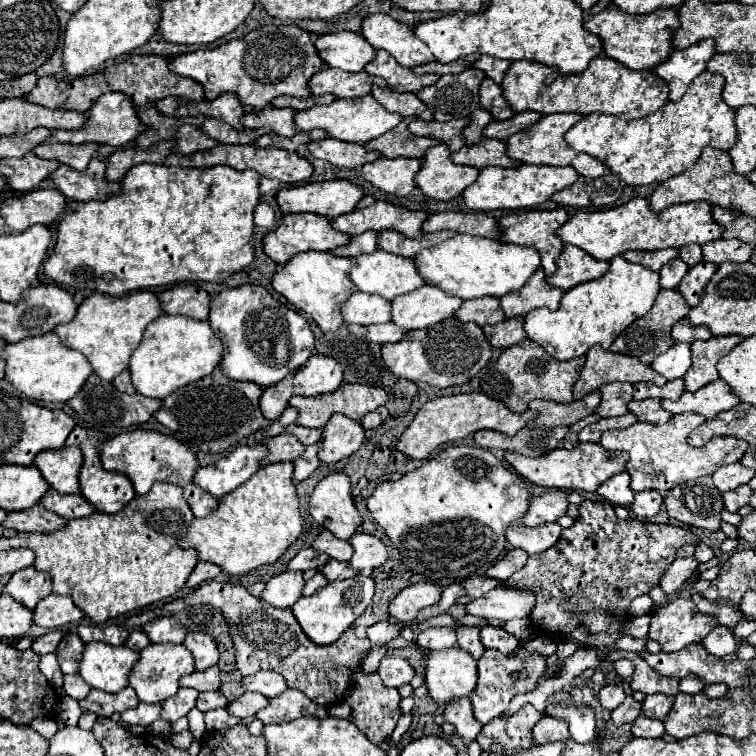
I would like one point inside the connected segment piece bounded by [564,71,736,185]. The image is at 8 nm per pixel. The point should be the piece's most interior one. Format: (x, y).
(650, 150)

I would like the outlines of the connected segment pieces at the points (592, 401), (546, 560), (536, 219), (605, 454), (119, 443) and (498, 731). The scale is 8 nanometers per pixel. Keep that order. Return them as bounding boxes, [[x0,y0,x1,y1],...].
[[528,391,600,429],[502,501,696,695],[498,207,568,277],[504,443,628,491],[100,429,218,517],[476,703,544,755]]

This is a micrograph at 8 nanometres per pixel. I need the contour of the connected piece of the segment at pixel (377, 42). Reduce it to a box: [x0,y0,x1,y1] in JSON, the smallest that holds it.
[362,13,434,67]

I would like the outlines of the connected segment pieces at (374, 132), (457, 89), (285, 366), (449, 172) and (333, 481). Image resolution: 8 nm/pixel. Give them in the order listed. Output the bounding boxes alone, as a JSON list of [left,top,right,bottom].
[[294,95,402,143],[416,67,486,121],[208,285,314,387],[416,143,478,201],[308,473,362,539]]

